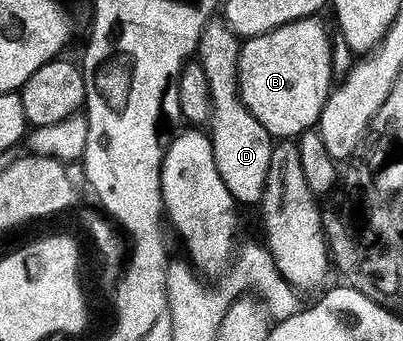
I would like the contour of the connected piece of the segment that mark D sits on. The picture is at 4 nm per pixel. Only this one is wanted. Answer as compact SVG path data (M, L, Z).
M221 20L208 21L199 37L198 61L210 86L211 116L209 137L217 170L230 194L240 205L260 203L267 186L275 140L269 131L247 110L239 98L238 68L240 41Z

